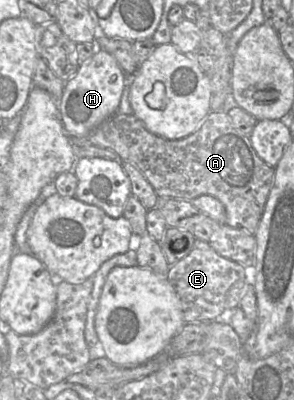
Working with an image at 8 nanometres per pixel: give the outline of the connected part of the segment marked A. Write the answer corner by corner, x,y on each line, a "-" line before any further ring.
211,111
194,133
179,140
168,140
151,133
134,114
116,113
91,130
86,139
90,144
110,149
122,160
134,164
151,184
157,196
191,201
200,195
211,195
224,205
226,225
244,229
251,234
257,231
273,186
275,168
258,156
250,137
233,126
227,112

